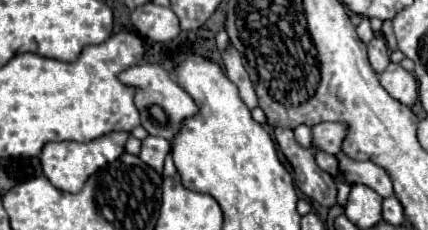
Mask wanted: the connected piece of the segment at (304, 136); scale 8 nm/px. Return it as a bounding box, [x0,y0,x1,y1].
[294,125,312,147]

